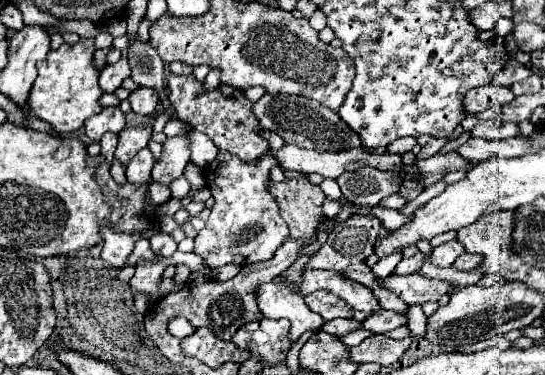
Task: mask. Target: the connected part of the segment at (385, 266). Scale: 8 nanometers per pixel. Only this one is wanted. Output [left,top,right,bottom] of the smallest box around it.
[372,250,402,278]

